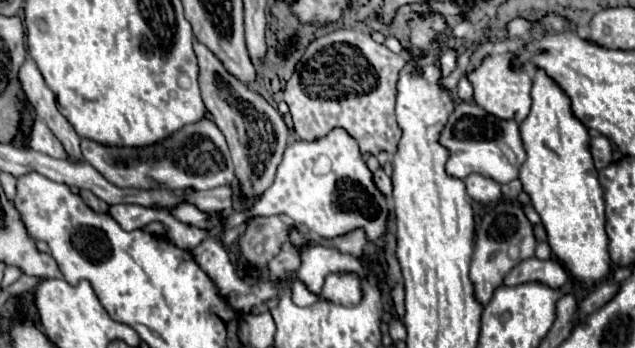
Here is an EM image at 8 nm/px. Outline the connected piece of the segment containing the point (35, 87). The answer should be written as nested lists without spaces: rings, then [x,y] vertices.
[[[26,60],[20,74],[18,74],[22,88],[26,92],[28,102],[34,106],[38,118],[54,132],[54,136],[66,146],[66,152],[70,154],[70,162],[82,162],[80,154],[80,138],[70,126],[70,122],[60,114],[56,106],[56,98],[46,86],[40,70],[32,60]]]

